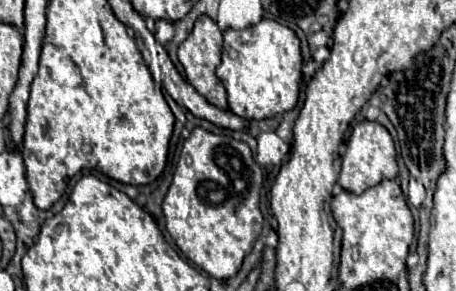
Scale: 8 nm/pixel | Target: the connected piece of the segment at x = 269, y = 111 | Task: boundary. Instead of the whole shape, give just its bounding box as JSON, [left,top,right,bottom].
[216,19,302,119]

